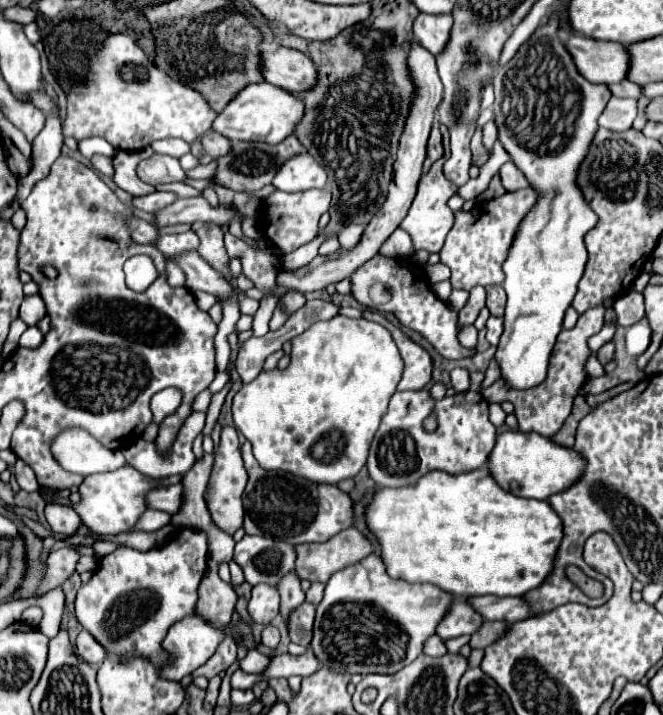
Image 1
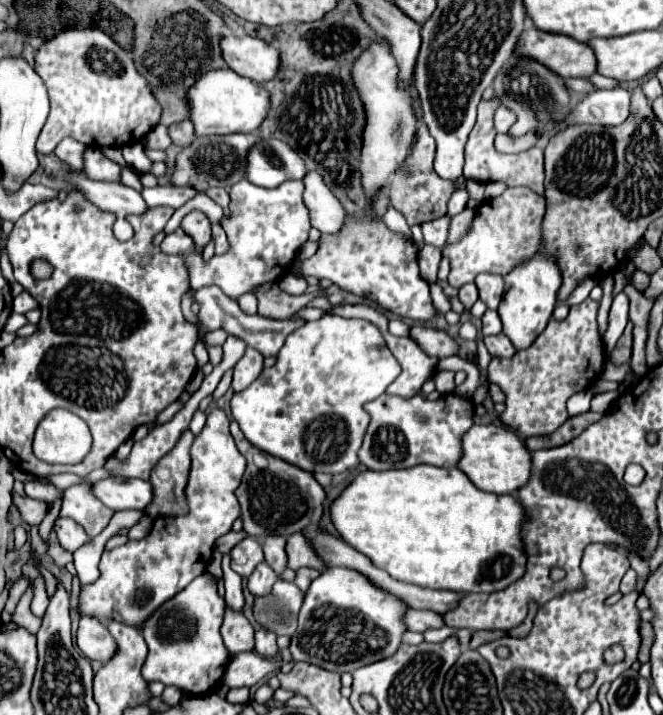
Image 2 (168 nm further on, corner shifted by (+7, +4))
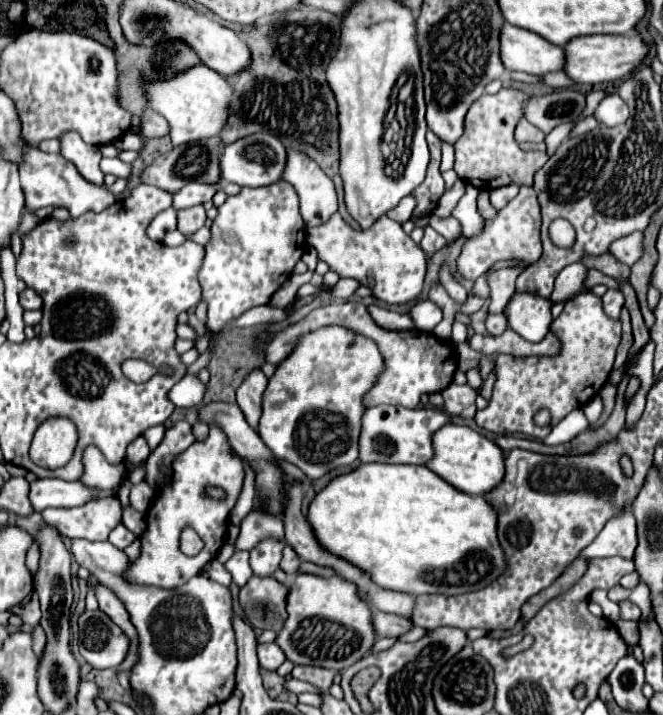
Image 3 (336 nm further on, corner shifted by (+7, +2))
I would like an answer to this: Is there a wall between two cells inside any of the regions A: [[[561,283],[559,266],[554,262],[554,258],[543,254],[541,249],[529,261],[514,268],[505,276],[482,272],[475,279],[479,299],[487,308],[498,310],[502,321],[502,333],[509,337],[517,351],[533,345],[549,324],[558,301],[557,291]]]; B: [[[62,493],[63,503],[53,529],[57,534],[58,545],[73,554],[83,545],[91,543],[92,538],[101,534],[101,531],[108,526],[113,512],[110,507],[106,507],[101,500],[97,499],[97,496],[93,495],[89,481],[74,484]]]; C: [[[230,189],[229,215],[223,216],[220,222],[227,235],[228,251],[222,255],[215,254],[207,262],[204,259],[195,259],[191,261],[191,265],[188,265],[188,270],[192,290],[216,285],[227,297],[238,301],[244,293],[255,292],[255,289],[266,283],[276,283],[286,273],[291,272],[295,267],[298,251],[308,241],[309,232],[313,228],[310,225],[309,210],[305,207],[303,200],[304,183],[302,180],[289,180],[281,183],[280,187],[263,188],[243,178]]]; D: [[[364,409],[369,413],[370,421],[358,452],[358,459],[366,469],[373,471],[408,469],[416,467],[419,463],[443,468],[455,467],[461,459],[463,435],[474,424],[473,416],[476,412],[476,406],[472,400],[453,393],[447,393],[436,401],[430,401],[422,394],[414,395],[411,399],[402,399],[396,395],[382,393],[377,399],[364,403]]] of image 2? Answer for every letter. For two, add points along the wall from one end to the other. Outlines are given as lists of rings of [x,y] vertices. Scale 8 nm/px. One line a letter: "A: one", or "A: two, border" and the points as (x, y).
A: two, border (504, 276), (505, 290), (497, 307), (498, 309)
B: two, border (58, 518), (64, 516), (72, 518), (91, 538)
C: one
D: one

